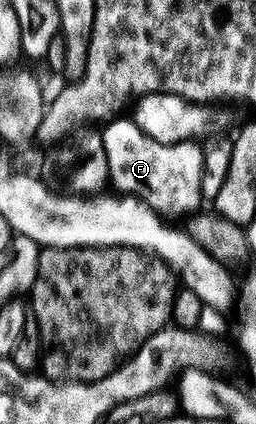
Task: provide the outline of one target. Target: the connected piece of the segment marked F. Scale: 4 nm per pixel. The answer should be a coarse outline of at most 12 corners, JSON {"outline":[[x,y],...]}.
{"outline":[[101,128],[109,182],[163,217],[203,206],[202,147]]}

